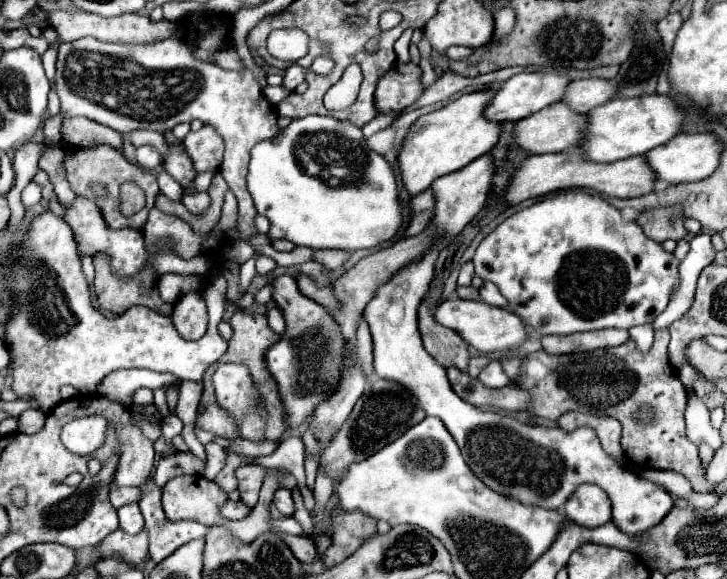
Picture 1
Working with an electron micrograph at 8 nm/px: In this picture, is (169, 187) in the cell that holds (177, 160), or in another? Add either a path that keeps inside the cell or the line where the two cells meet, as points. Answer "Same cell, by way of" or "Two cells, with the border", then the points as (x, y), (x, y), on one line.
Two cells, with the border (162, 169), (166, 170), (185, 190)

